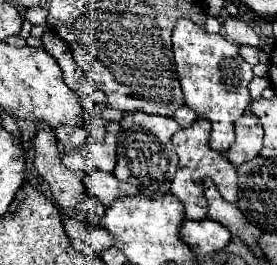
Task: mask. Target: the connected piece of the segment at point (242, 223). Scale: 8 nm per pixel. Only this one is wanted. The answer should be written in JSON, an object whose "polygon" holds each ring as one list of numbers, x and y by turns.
{"polygon":[[207,178,207,182,203,182,203,190,205,190,205,198,209,204,209,218,223,224,225,228,229,228,231,234,235,234,237,238,241,238,249,248,257,246,257,238,261,234,261,230,253,224,249,224,249,220,237,210,235,204,229,204,227,200,221,198,221,194,215,190,215,184]]}

